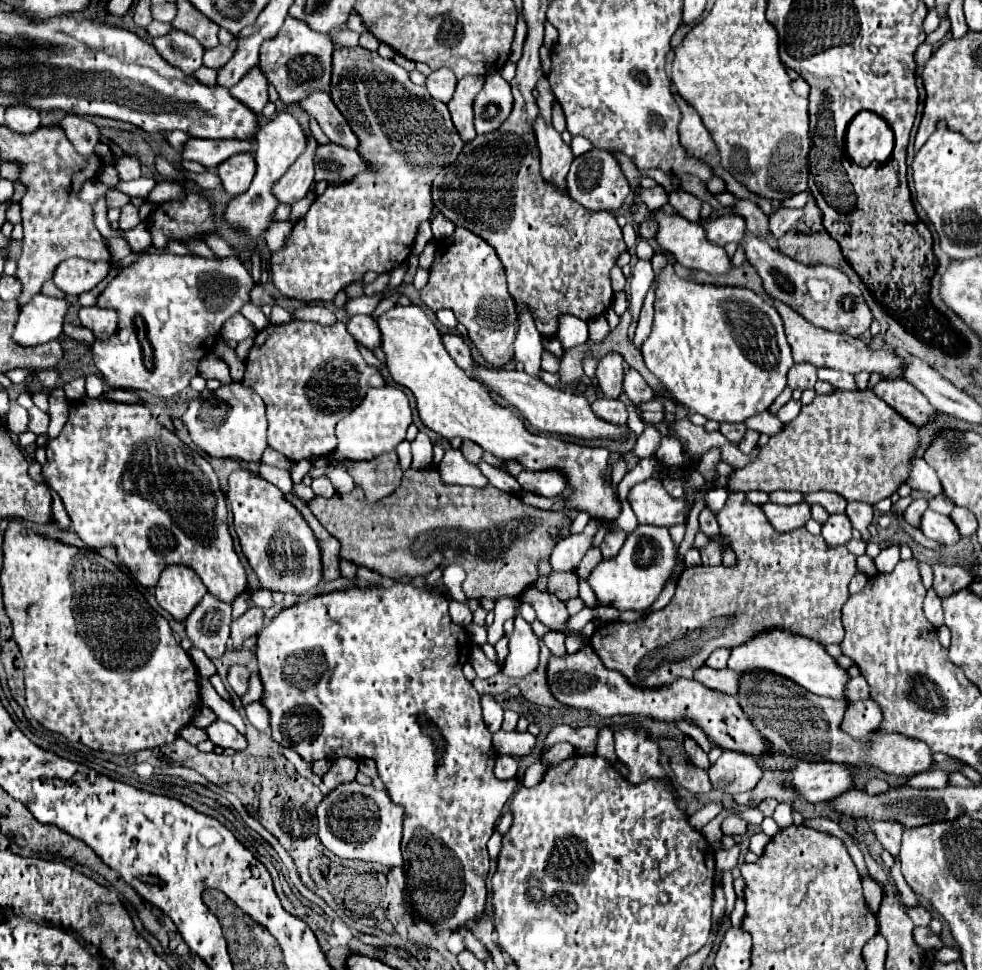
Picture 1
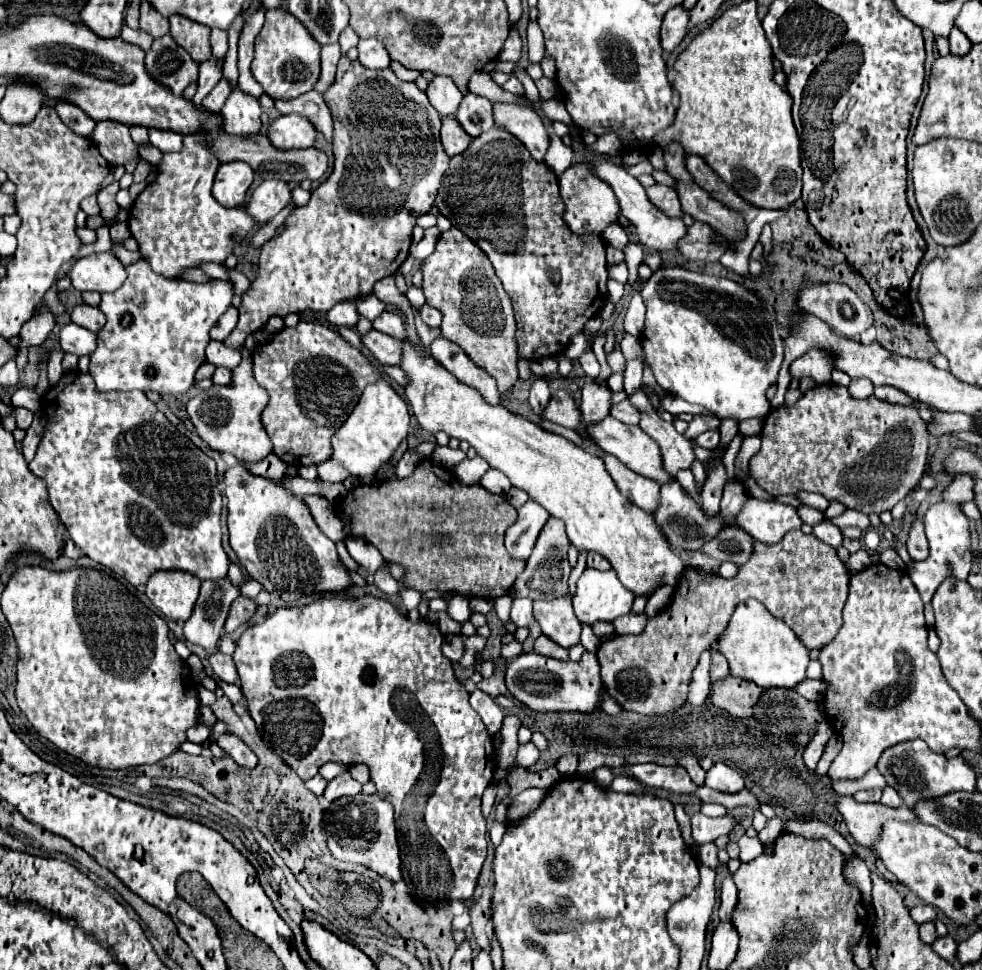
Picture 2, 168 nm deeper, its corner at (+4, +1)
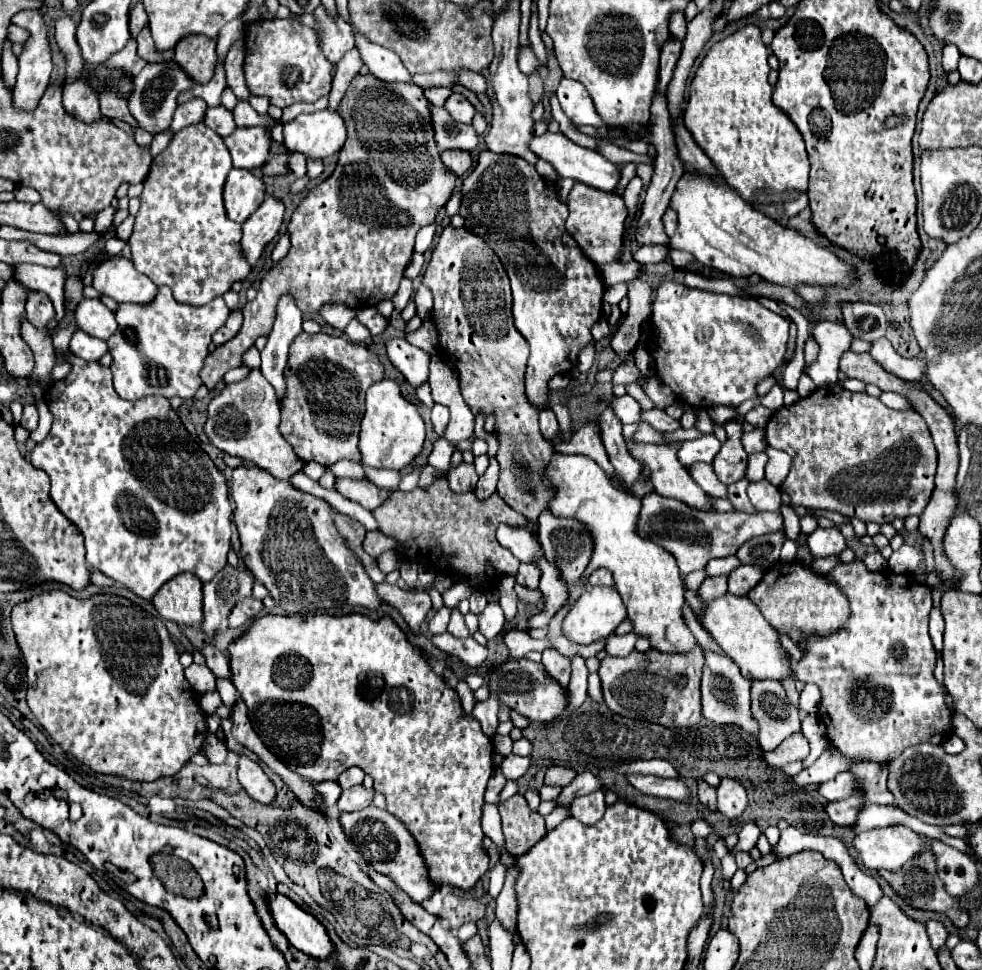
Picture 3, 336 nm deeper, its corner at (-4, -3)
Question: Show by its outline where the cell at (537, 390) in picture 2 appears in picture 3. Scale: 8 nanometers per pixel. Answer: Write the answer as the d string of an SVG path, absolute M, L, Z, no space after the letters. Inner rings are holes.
M542 409L540 411L540 431L546 439L552 439L558 433L558 421L552 409Z

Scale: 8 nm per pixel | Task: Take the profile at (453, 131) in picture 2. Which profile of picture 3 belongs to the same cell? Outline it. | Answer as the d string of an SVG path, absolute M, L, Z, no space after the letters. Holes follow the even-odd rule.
M448 149L448 151L444 151L442 153L442 161L458 177L472 169L472 157L470 157L468 151L462 151L462 149Z

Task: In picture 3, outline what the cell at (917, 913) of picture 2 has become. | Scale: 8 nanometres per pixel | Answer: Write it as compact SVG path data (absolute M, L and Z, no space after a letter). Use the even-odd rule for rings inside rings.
M928 919L928 921L926 921L926 929L928 929L928 937L930 937L932 947L938 951L938 949L940 949L940 947L946 943L946 937L948 937L946 927L944 927L940 921Z

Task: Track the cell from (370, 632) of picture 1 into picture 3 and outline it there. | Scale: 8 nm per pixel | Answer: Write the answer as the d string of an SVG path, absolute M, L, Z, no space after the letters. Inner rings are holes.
M348 613L348 615L264 615L254 621L254 625L238 637L230 647L230 667L232 667L232 683L236 685L240 697L248 705L248 715L250 721L260 733L260 739L272 753L294 773L306 777L308 781L336 781L338 775L348 769L350 765L358 765L364 769L364 773L372 775L374 779L374 789L384 793L386 797L386 809L396 815L412 833L412 837L418 841L420 855L424 857L424 863L428 867L428 877L434 889L440 889L442 885L458 887L464 891L470 891L478 879L490 869L490 855L482 847L484 841L484 831L480 825L482 817L482 805L484 805L484 793L486 793L486 783L494 773L494 761L492 761L492 739L482 733L480 723L474 719L472 713L462 715L462 703L458 693L444 681L442 673L436 673L432 667L432 661L418 649L414 647L408 639L406 633L396 625L392 617L380 617L380 619L370 619L362 613Z

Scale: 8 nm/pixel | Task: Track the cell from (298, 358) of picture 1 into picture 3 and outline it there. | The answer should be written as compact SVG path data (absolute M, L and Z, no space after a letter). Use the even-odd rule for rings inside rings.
M324 331L316 335L300 333L290 345L288 365L284 369L286 393L280 401L280 411L282 411L280 431L284 439L294 447L296 455L306 463L314 461L324 467L330 467L340 459L360 461L358 431L360 431L360 421L364 415L364 397L368 387L382 379L384 379L384 367L370 349L356 345L344 337L328 335Z

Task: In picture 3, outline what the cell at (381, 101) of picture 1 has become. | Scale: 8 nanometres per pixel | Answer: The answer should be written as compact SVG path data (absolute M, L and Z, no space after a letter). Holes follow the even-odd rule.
M358 73L338 107L338 115L346 123L348 137L340 151L336 171L324 183L310 189L310 193L296 207L288 223L292 249L284 259L270 267L266 277L260 281L256 299L244 305L244 325L240 333L206 357L200 377L208 389L214 389L226 371L240 367L244 351L250 349L258 337L266 337L272 331L276 307L284 295L290 295L302 313L318 313L330 303L364 309L376 307L382 299L392 299L398 291L400 279L404 277L404 269L412 259L416 233L424 225L434 223L438 211L452 197L456 175L450 173L440 159L432 127L432 105L422 87L414 83L388 85L374 75Z

